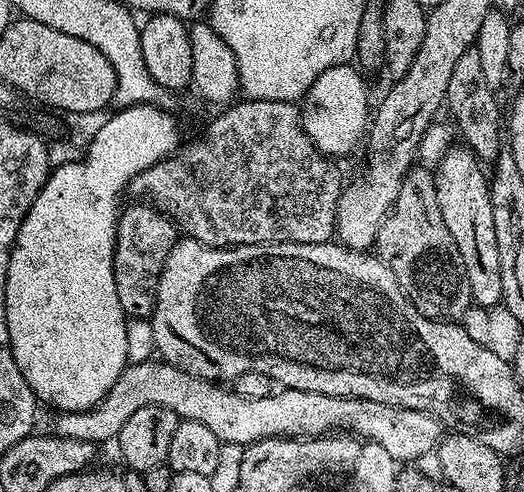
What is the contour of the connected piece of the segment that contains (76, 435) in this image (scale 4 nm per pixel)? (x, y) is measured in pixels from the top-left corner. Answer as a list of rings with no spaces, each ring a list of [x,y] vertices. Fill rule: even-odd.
[[[164,359],[134,361],[115,379],[111,391],[97,404],[74,413],[58,416],[56,436],[80,441],[112,442],[123,423],[143,407],[158,405],[174,413],[182,421],[204,423],[222,443],[229,441],[246,447],[269,437],[322,437],[330,428],[341,428],[365,441],[379,443],[398,463],[417,463],[420,457],[434,452],[441,444],[443,426],[438,417],[423,411],[411,411],[387,403],[375,403],[358,397],[319,395],[315,391],[282,388],[263,399],[243,399],[232,388],[191,375]],[[281,392],[281,393],[280,393]]]

